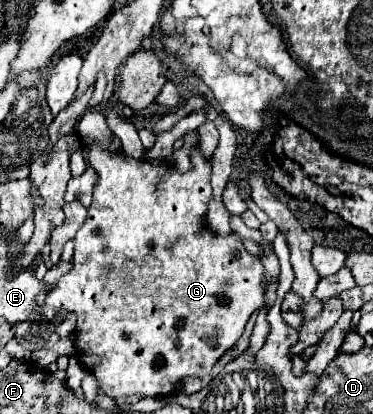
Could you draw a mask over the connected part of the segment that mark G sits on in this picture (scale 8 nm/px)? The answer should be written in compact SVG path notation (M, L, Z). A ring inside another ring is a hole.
M95 139L87 141L87 161L89 165L97 171L97 185L93 191L93 203L87 209L87 219L81 225L81 229L77 231L73 243L75 243L75 251L73 251L73 261L71 261L71 271L67 271L59 283L55 285L53 291L47 293L45 297L45 305L53 307L57 311L69 311L77 315L77 331L75 331L75 343L77 343L77 359L83 363L83 367L87 367L89 373L95 375L95 379L99 381L101 389L109 395L109 397L123 397L123 395L145 395L145 397L161 397L161 395L171 395L179 389L181 381L185 377L203 377L211 371L211 367L215 365L215 361L229 351L241 337L249 317L253 311L261 309L265 299L265 283L263 283L263 263L257 255L251 255L243 243L241 237L231 231L227 235L221 233L213 233L207 227L207 209L209 203L213 199L213 191L209 185L209 177L211 177L211 165L209 161L199 155L199 145L195 145L191 149L191 169L185 173L173 171L173 167L169 163L161 163L161 165L153 165L147 159L139 161L133 159L129 155L125 155L123 151L107 151L103 149L103 145Z

